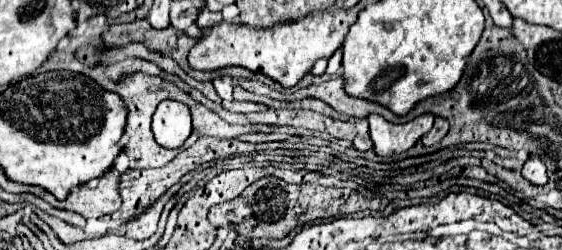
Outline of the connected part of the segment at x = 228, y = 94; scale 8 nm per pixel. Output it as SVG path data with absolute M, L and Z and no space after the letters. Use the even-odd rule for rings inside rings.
M229 76L215 78L213 80L213 86L215 86L215 90L217 90L217 94L219 94L221 100L227 100L227 102L233 100L233 82L231 82Z

